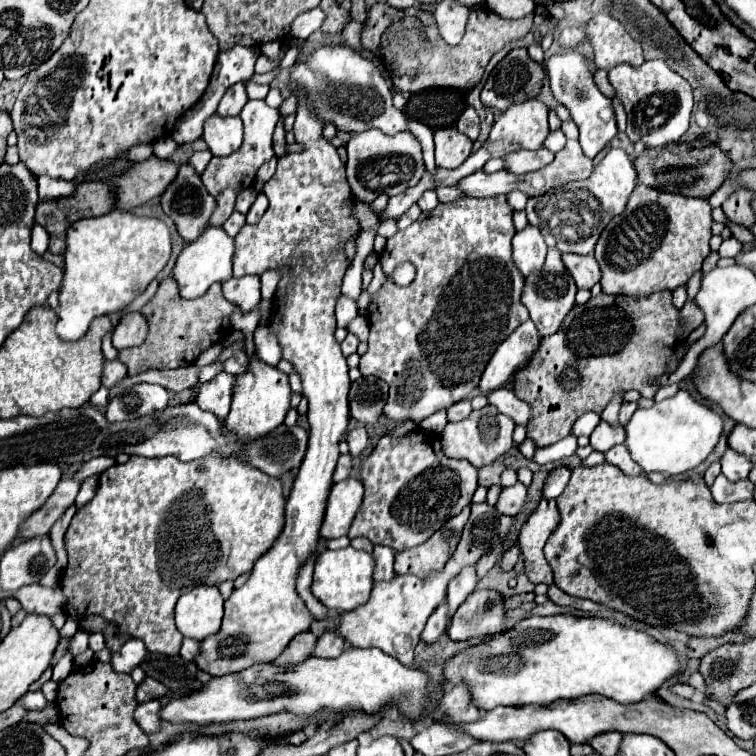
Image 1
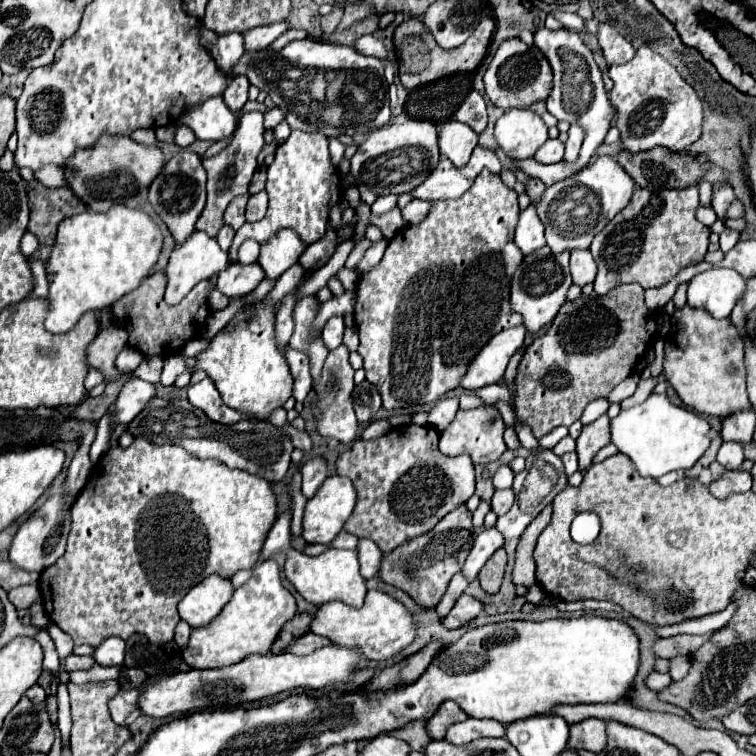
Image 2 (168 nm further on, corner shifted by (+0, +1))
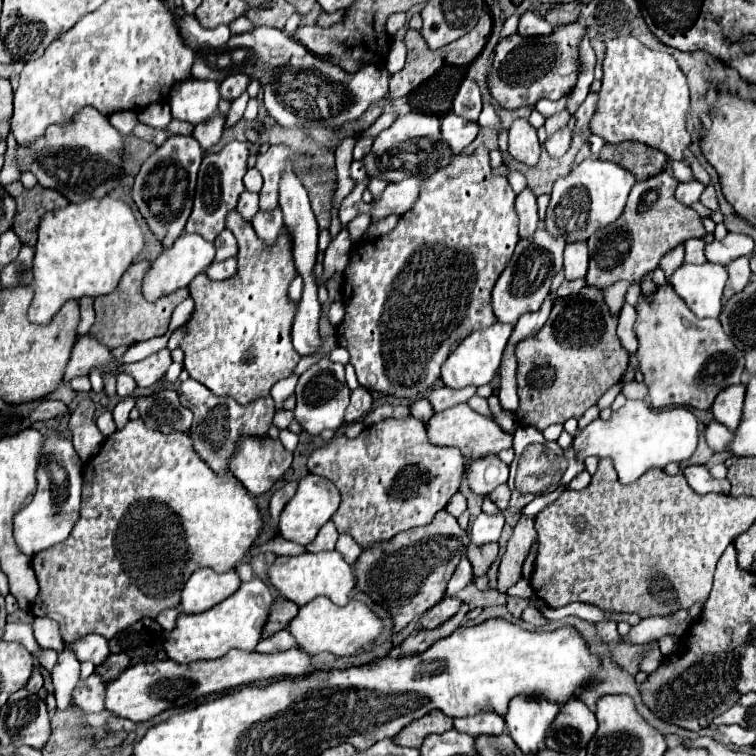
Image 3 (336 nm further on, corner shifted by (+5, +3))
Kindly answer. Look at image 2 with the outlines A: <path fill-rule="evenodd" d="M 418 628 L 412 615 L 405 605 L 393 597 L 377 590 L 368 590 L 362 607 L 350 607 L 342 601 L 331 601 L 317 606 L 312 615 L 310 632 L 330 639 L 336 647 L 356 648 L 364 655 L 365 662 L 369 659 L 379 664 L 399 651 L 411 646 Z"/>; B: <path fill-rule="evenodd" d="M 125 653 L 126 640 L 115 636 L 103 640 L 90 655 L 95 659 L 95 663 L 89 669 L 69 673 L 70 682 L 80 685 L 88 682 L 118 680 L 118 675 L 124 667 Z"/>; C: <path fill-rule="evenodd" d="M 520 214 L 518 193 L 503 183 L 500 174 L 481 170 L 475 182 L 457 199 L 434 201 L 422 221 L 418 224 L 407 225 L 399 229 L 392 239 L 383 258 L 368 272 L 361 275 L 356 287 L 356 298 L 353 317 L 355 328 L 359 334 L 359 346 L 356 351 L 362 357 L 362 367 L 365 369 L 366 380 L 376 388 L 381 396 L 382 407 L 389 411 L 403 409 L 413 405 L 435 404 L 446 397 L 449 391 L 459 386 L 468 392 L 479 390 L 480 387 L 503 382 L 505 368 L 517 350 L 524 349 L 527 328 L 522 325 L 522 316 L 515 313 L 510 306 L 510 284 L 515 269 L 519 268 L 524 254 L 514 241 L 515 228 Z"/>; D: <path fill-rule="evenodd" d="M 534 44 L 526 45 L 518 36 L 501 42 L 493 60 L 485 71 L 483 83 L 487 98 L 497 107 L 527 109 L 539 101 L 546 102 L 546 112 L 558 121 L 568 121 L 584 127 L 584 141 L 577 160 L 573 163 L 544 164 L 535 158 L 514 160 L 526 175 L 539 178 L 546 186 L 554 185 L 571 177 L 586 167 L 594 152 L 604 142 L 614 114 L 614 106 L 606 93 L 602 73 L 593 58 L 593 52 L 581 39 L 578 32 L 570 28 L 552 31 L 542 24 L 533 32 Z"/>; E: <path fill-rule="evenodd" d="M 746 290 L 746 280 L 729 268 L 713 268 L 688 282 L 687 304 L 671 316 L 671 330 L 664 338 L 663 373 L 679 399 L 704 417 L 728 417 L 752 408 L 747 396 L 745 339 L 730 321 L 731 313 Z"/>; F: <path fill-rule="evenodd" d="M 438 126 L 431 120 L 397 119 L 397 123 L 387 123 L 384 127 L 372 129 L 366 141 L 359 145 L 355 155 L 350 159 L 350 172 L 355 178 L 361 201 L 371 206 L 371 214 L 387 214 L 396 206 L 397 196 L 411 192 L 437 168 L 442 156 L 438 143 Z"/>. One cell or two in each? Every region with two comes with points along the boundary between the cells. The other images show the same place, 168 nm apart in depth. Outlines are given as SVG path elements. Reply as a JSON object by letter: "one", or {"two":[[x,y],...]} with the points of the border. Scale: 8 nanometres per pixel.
{"A":"one","B":{"two":[[95,662],[105,666],[120,665],[122,667]]},"C":{"two":[[521,324],[510,326],[496,333],[471,359],[459,381],[460,385]]},"D":{"two":[[533,44],[547,59],[553,74],[551,90],[546,101]]},"E":{"two":[[687,304],[696,308],[703,308],[714,318],[729,318]]},"F":{"two":[[398,195],[394,193],[380,195],[371,205]]}}

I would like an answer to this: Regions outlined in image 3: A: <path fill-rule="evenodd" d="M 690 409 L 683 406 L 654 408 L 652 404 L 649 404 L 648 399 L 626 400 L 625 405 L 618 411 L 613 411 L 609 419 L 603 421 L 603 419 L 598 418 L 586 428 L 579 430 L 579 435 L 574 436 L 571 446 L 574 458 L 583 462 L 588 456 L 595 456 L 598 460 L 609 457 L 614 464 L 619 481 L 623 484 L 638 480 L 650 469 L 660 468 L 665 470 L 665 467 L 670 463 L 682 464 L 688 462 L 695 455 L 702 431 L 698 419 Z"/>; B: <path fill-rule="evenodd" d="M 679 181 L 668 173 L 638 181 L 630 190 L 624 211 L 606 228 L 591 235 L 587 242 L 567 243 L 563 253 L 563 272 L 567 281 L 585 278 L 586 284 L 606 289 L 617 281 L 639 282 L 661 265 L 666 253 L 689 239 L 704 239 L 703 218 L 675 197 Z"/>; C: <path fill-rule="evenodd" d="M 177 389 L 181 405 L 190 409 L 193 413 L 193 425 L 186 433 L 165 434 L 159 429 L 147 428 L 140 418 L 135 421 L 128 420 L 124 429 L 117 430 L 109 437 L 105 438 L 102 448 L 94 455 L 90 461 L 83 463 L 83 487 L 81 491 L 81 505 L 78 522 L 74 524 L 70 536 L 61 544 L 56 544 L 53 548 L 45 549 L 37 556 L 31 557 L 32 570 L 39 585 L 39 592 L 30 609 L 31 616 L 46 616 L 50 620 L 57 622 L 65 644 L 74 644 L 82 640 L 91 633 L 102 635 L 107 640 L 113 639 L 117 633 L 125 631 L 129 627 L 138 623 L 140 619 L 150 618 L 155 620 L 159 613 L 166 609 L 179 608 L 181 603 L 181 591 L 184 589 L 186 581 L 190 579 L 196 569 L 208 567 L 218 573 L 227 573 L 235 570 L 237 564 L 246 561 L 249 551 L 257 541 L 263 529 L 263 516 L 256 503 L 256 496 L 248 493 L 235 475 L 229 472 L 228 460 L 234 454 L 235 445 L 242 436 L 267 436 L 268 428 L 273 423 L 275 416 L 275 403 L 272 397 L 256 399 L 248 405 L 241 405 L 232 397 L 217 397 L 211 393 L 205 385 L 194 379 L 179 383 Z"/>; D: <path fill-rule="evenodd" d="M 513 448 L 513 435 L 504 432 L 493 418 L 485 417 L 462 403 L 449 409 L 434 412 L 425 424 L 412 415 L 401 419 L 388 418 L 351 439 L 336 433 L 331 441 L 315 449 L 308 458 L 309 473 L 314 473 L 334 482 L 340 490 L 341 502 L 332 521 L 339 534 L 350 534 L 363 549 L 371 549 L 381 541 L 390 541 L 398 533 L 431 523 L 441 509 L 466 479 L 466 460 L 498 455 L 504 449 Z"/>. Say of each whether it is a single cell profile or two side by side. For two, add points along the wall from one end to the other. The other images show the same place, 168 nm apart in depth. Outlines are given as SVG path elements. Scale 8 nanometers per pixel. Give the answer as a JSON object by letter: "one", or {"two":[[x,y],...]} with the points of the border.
{"A":"one","B":{"two":[[587,242],[588,267],[585,278]]},"C":{"two":[[186,435],[192,441],[193,448],[215,470],[220,473],[229,473]]},"D":{"two":[[426,424],[427,437],[434,444],[438,446],[455,446],[467,459]]}}

